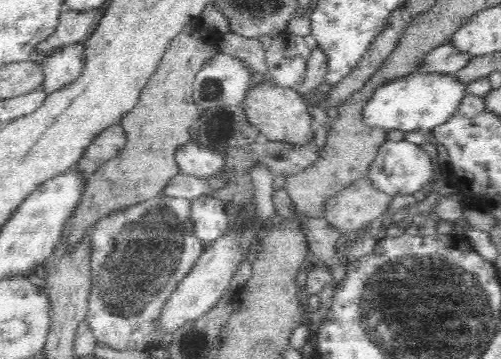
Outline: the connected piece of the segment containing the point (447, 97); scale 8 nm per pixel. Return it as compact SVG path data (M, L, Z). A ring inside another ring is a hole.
M409 73L376 88L371 100L363 107L363 122L370 128L388 131L431 131L452 118L457 106L468 93L466 85L452 73Z

